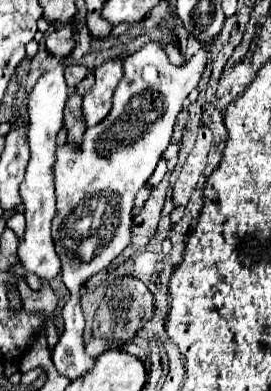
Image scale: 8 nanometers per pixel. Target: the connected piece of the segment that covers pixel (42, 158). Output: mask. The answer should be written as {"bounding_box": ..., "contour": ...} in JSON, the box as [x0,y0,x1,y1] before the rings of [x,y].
{"bounding_box":[17,65,69,283],"contour":[[[57,65],[53,71],[47,71],[39,77],[35,83],[31,95],[29,95],[29,147],[31,147],[31,159],[27,165],[25,181],[21,183],[21,199],[25,207],[25,219],[27,219],[27,229],[23,237],[19,239],[17,247],[17,257],[27,273],[35,273],[41,281],[51,283],[59,271],[59,255],[55,251],[53,239],[51,239],[51,221],[55,217],[55,187],[53,187],[53,175],[51,167],[55,161],[55,135],[63,127],[63,107],[65,107],[65,97],[69,97],[69,87],[65,83],[65,65]]]}

